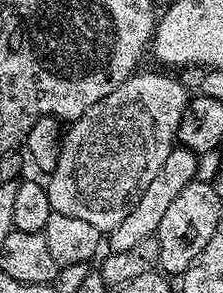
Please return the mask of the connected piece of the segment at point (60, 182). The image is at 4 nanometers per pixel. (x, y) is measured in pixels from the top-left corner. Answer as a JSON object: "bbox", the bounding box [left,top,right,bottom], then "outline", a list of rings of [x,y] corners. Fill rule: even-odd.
{"bbox":[45,73,191,232],"outline":[[[133,73],[64,131],[59,162],[45,186],[53,213],[87,220],[102,232],[114,230],[163,168],[191,94],[169,74],[141,73]]]}

